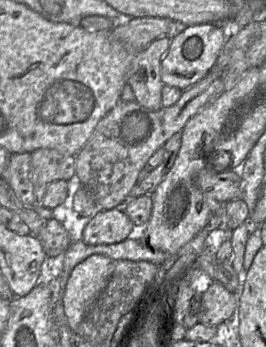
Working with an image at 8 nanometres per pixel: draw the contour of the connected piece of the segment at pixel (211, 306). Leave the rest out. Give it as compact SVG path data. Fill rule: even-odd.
M213 282L201 295L202 309L193 316L200 317L206 326L218 326L229 319L238 308L238 295L221 283Z

